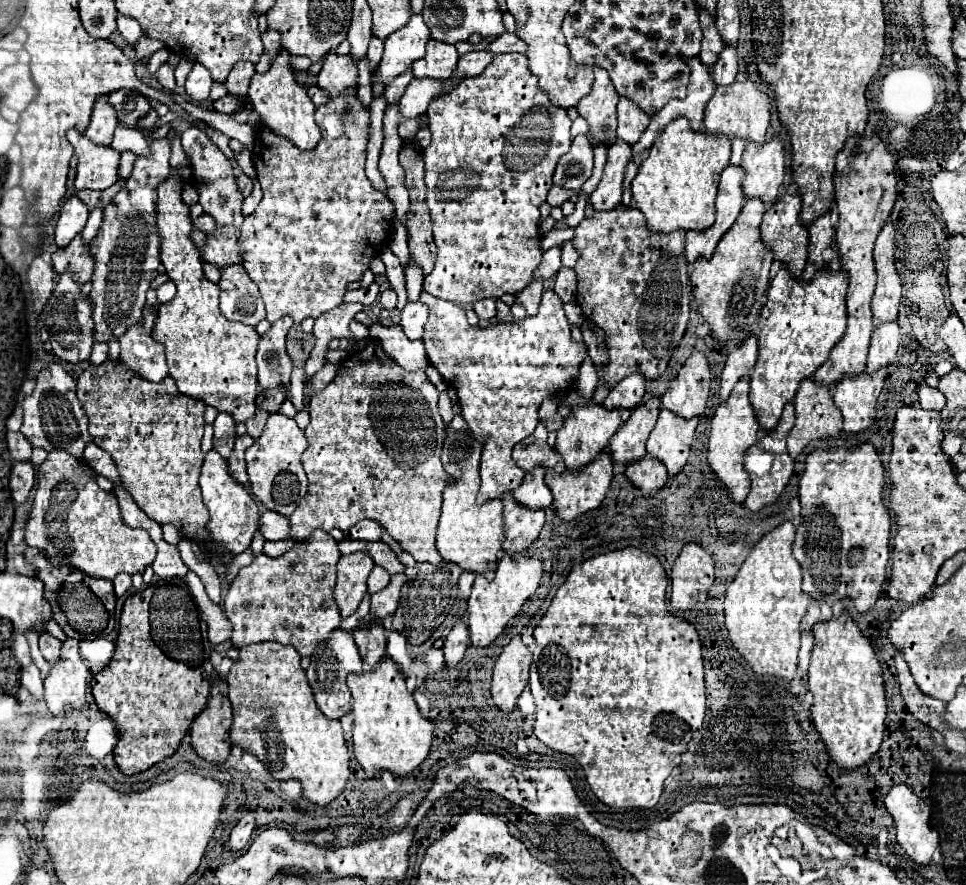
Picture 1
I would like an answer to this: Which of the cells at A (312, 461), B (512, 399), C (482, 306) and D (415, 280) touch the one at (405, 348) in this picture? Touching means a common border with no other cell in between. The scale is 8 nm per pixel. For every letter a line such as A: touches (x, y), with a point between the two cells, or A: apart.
A: touches (394, 359)
B: touches (425, 351)
C: apart
D: apart

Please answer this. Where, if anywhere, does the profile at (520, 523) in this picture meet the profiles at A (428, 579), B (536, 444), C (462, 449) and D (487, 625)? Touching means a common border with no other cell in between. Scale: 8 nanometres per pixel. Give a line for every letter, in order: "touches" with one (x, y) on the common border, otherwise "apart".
A: apart
B: apart
C: touches (503, 525)
D: touches (512, 555)

